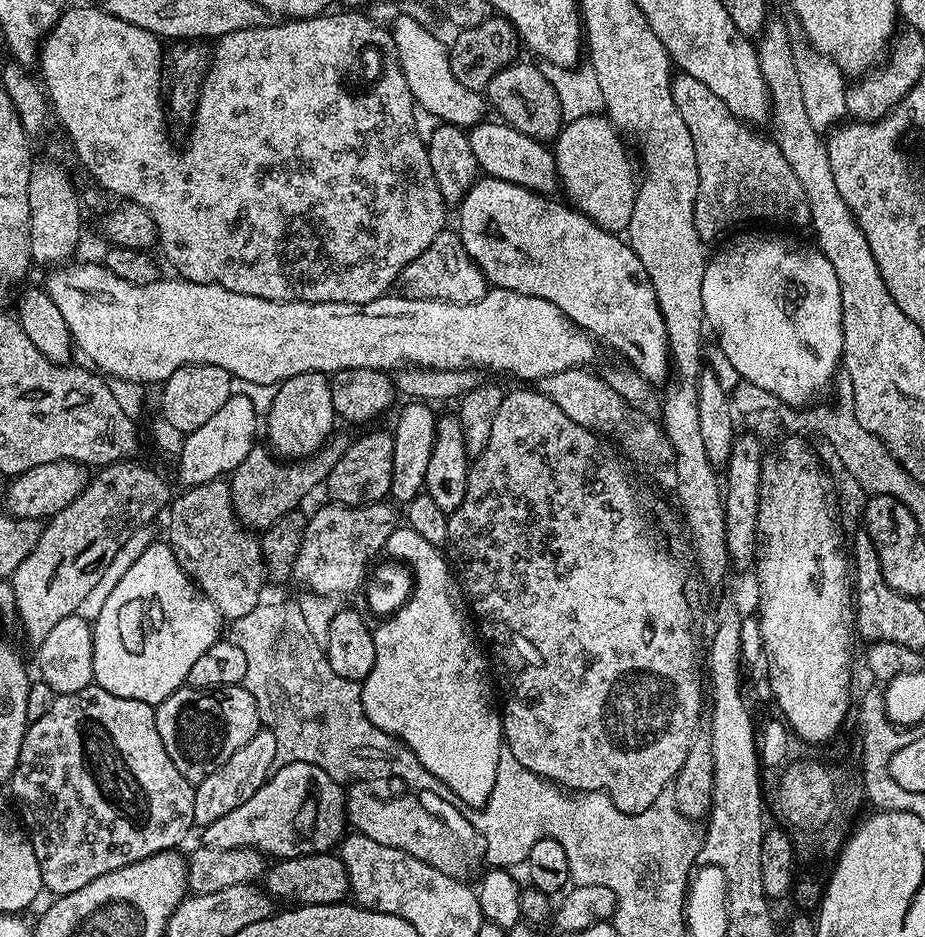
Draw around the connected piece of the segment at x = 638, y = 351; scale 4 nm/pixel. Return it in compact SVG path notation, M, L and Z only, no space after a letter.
M493 176L477 179L458 206L458 235L466 254L482 270L489 285L534 298L546 298L546 302L558 306L576 327L583 328L601 345L617 348L628 359L625 361L649 384L663 385L670 376L666 322L658 310L654 286L642 262L638 262L638 254L634 254L627 239L602 230L590 217L583 216L567 203L559 204L552 199L556 198L514 182L502 182Z

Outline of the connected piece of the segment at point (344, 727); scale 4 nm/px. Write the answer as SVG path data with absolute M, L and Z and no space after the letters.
M261 602L256 605L254 610L250 610L250 614L242 614L242 618L231 621L230 632L231 639L235 640L236 645L242 650L242 654L246 654L246 678L244 684L250 690L250 694L254 694L254 702L258 706L258 714L260 715L260 723L263 727L268 728L274 734L274 738L278 742L278 750L276 751L277 765L289 764L290 762L310 762L316 764L322 770L326 770L330 775L335 776L341 782L355 782L358 780L390 780L404 784L409 784L411 791L416 794L424 794L420 792L429 792L430 795L436 796L439 792L445 791L445 786L438 778L434 778L434 774L430 774L430 770L426 770L426 766L422 766L422 762L418 762L418 758L414 754L414 750L410 750L410 746L406 746L396 736L386 734L386 730L382 730L374 722L370 722L370 718L366 718L364 707L360 701L360 684L354 680L347 680L338 674L334 674L334 670L330 670L330 662L328 655L324 653L324 648L318 646L318 642L314 642L314 634L310 634L310 630L306 630L306 622L302 618L299 607L295 603L292 604L267 604Z

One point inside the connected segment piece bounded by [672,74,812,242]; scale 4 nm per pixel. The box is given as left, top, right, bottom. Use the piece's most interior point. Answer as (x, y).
(743, 176)

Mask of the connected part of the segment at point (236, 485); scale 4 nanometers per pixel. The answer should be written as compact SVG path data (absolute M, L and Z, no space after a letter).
M333 435L315 456L303 460L287 460L273 454L267 447L254 446L230 473L232 505L240 523L252 530L263 530L278 522L282 514L297 511L300 503L315 490L316 484L323 485L327 481L330 470L334 470L349 443L349 437Z

